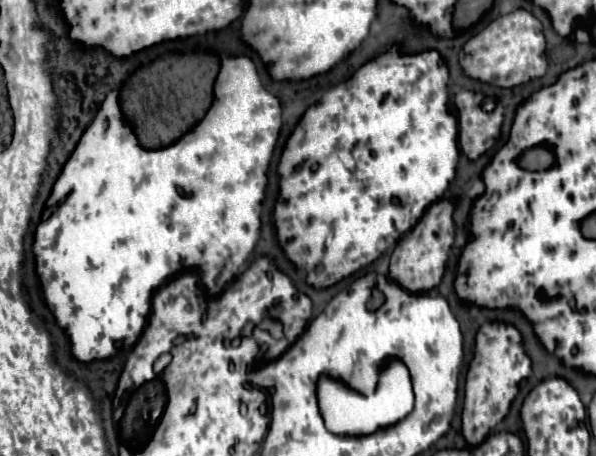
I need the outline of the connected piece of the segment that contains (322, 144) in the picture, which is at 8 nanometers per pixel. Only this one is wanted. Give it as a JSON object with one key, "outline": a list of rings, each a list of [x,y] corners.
{"outline":[[[393,47],[385,55],[365,63],[351,79],[329,89],[319,103],[311,105],[305,111],[305,115],[299,121],[299,127],[289,135],[279,161],[279,197],[271,217],[277,229],[277,243],[283,247],[285,257],[295,267],[301,267],[307,273],[307,283],[311,287],[327,289],[339,283],[341,279],[349,277],[351,273],[359,271],[361,267],[379,259],[391,245],[395,245],[401,237],[405,237],[411,231],[411,227],[421,219],[421,215],[429,209],[429,205],[433,205],[433,201],[439,201],[445,189],[449,187],[451,179],[455,177],[459,149],[457,149],[457,119],[447,103],[447,79],[449,79],[447,65],[437,51],[427,51],[421,55],[407,57],[399,55],[399,51]]]}

